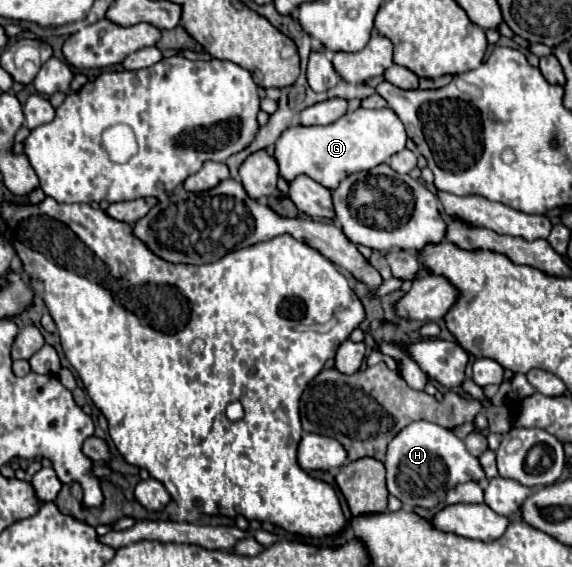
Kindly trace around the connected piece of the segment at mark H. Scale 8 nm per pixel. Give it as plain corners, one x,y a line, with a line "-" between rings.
414,421
404,427
388,445
384,465
390,495
400,499
406,507
434,509
446,499
446,493
454,485
486,479
478,457
468,453
462,439
458,439
452,431
428,421

